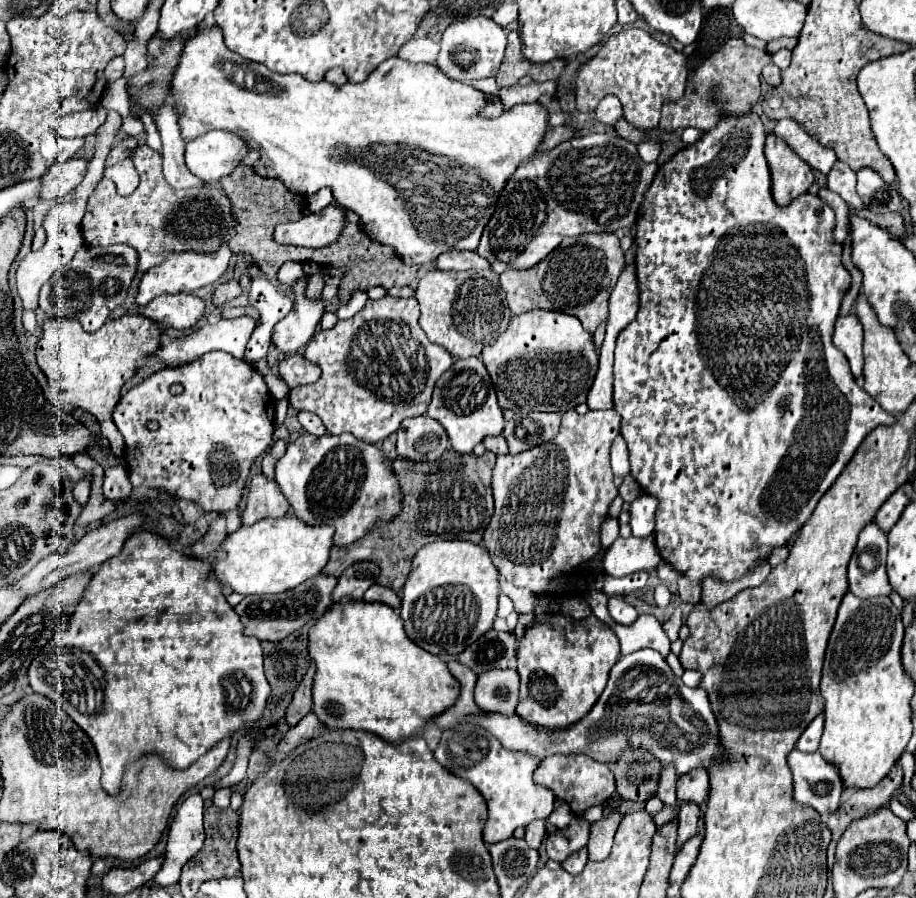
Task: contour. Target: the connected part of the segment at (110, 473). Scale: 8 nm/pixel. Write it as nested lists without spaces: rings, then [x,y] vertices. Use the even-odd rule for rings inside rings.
[[[113,466],[109,470],[105,470],[105,482],[103,482],[103,490],[105,490],[105,496],[109,500],[115,500],[115,502],[121,502],[121,500],[127,500],[131,496],[131,482],[129,482],[129,474],[127,474],[127,468],[125,466]]]

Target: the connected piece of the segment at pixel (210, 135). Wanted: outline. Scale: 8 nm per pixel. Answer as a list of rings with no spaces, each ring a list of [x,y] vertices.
[[[207,132],[185,144],[187,168],[205,182],[217,182],[231,174],[247,154],[243,140],[229,132]]]

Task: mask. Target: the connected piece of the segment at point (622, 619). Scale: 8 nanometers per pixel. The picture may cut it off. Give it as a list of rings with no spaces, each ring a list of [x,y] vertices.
[[[611,596],[609,598],[609,614],[613,616],[613,620],[617,622],[617,624],[631,624],[631,622],[635,622],[635,618],[637,618],[637,610],[631,606],[631,604],[627,604],[621,596]]]

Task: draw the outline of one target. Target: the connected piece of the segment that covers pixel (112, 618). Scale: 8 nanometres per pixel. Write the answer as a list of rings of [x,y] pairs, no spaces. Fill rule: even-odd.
[[[153,532],[131,534],[131,538],[127,538],[121,554],[103,562],[101,568],[93,574],[91,582],[87,584],[87,590],[83,592],[83,598],[79,600],[75,610],[71,614],[67,614],[67,618],[69,618],[67,630],[57,632],[53,636],[53,640],[47,646],[43,646],[43,650],[35,656],[35,662],[31,662],[31,666],[29,666],[27,678],[29,678],[29,686],[33,688],[33,692],[47,694],[59,708],[63,708],[89,734],[89,738],[97,750],[101,770],[103,770],[101,786],[109,794],[117,794],[125,764],[129,760],[139,758],[141,754],[157,752],[171,766],[183,768],[183,764],[187,764],[187,760],[197,760],[213,744],[217,744],[219,740],[223,740],[227,736],[233,736],[239,728],[247,728],[247,730],[257,728],[255,722],[261,716],[261,712],[265,710],[265,702],[271,694],[271,686],[263,674],[261,642],[255,636],[243,634],[243,624],[239,622],[239,616],[235,614],[233,606],[225,600],[219,582],[211,582],[211,578],[207,578],[207,574],[211,574],[211,564],[207,564],[195,556],[177,552],[175,548],[171,548],[169,538],[157,536]],[[155,598],[171,598],[171,602],[155,602]]]

